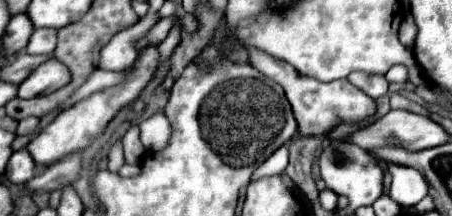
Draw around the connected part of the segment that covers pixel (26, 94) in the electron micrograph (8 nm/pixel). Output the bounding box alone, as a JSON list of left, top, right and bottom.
[17,59,71,99]

